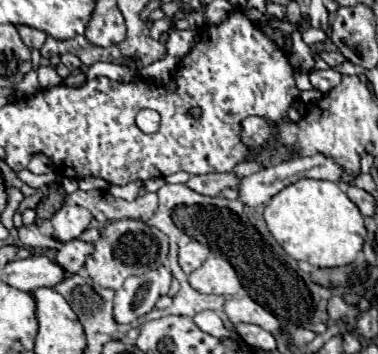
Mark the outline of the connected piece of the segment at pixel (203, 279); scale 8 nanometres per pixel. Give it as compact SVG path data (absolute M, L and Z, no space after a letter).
M210 256L198 270L188 276L188 282L202 294L220 294L226 298L238 294L242 288L234 268L222 256Z

